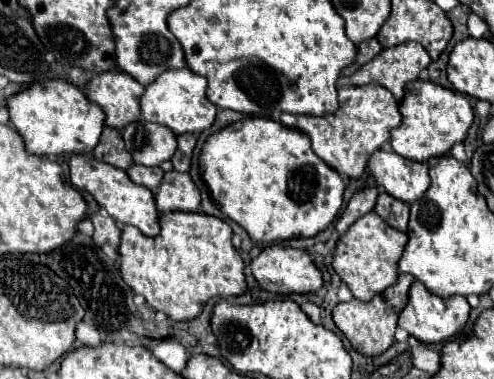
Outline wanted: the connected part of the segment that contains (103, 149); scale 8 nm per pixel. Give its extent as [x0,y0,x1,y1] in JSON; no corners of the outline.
[93,127,133,169]

